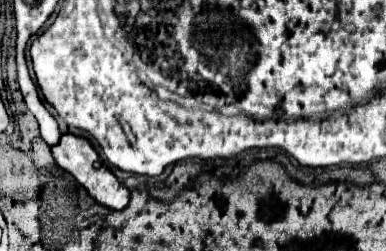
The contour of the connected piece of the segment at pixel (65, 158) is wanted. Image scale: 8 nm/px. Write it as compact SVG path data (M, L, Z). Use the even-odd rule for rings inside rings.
M64 134L64 136L60 138L60 142L52 146L52 154L54 154L56 164L58 164L62 170L70 172L70 174L88 190L88 194L90 194L98 204L102 204L102 206L106 206L106 208L112 208L112 210L124 210L124 208L128 206L128 202L130 202L130 192L128 192L128 188L126 188L124 184L120 184L120 180L118 180L118 178L110 172L110 168L100 160L98 152L92 148L92 144L90 144L86 138L74 136L74 134Z

